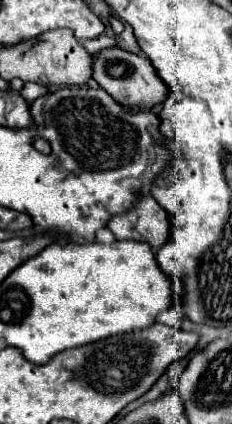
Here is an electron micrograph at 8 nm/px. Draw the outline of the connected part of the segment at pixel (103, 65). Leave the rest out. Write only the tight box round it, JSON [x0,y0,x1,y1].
[93,46,167,108]

